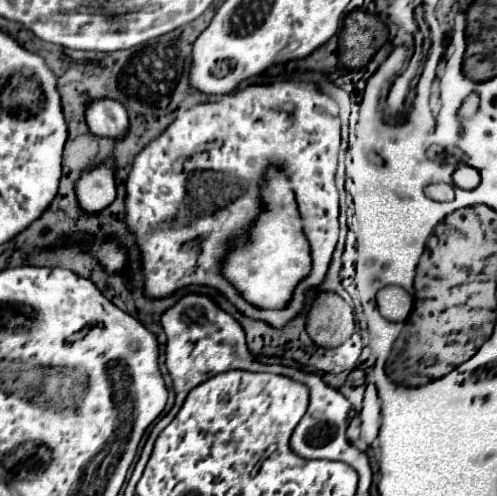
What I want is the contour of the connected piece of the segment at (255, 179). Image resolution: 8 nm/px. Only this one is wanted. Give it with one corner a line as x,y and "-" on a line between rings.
283,81
283,83
275,83
275,85
249,85
249,87
239,87
239,91
235,95
227,95
219,101
213,101
213,103
205,103
205,105
197,105
193,109
189,109
187,113
183,113
181,117
177,117
171,127
161,133
161,137
153,143
149,143
135,159
133,163
133,171
129,173
129,179
127,179
127,225
135,231
137,235
137,245
141,249
141,261
143,261
143,269
145,269
145,293
149,297
169,297
171,293
175,293
177,289
181,287
187,287
187,285
207,285
207,287
213,287
217,291
223,291
223,295
231,301
231,303
237,303
239,299
233,295
233,285
223,279
223,273
221,273
221,265
223,261
227,259
229,255
229,249
235,247
235,241
245,237
249,233
249,227
251,223
255,223
255,219
263,213
263,187
261,187
261,181
265,179
265,173
273,167
273,169
279,169
287,175
287,179
291,181
293,185
293,193
295,193
295,201
297,201
297,211
299,211
299,221
301,221
301,229
311,245
311,273
307,275
307,279
303,279
303,283
299,281
299,285
295,287
293,295
291,295
291,315
279,315
279,317
259,317
261,321
267,321
267,323
273,323
275,327
283,327
287,321
291,321
309,301
311,293
319,287
319,283
323,281
325,277
325,271
329,267
329,261
331,261
331,255
335,251
335,245
337,245
337,235
339,235
339,193
337,193
337,187
335,187
335,171
337,171
337,153
339,153
339,145
341,145
341,121
339,121
339,107
337,103
319,93
315,89
315,85
311,83
295,83
295,81

